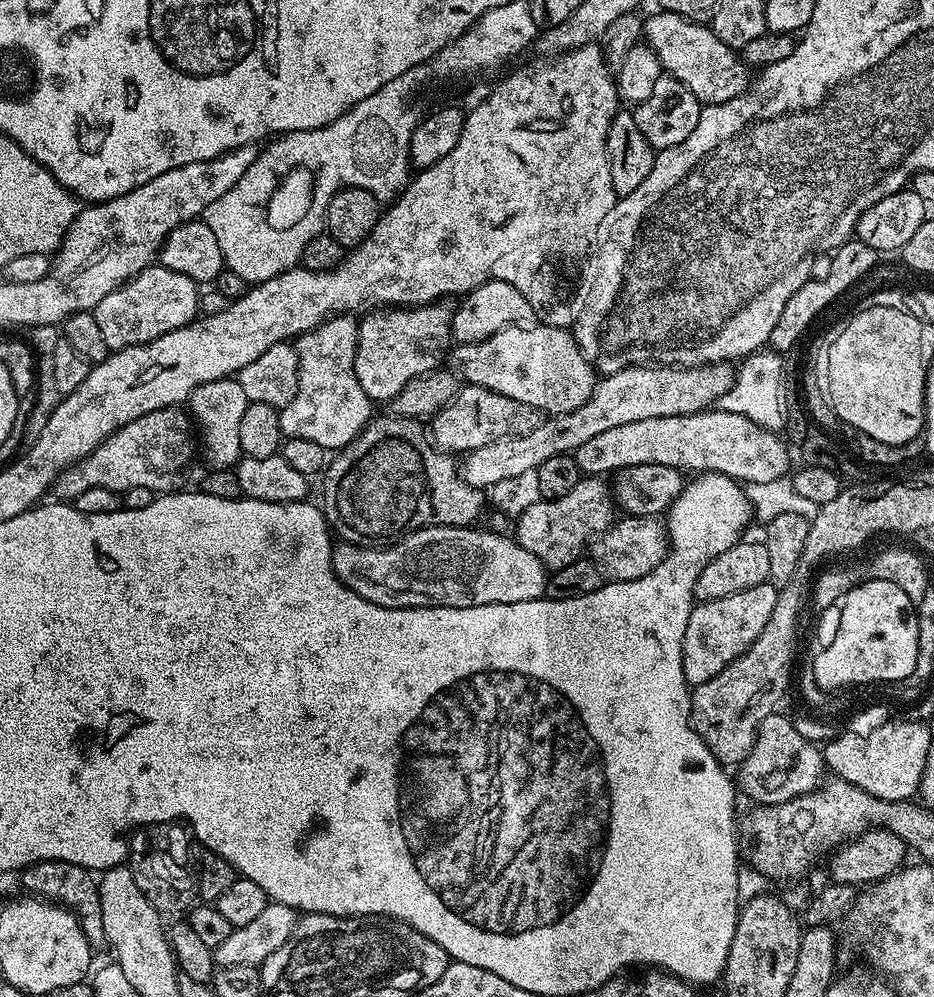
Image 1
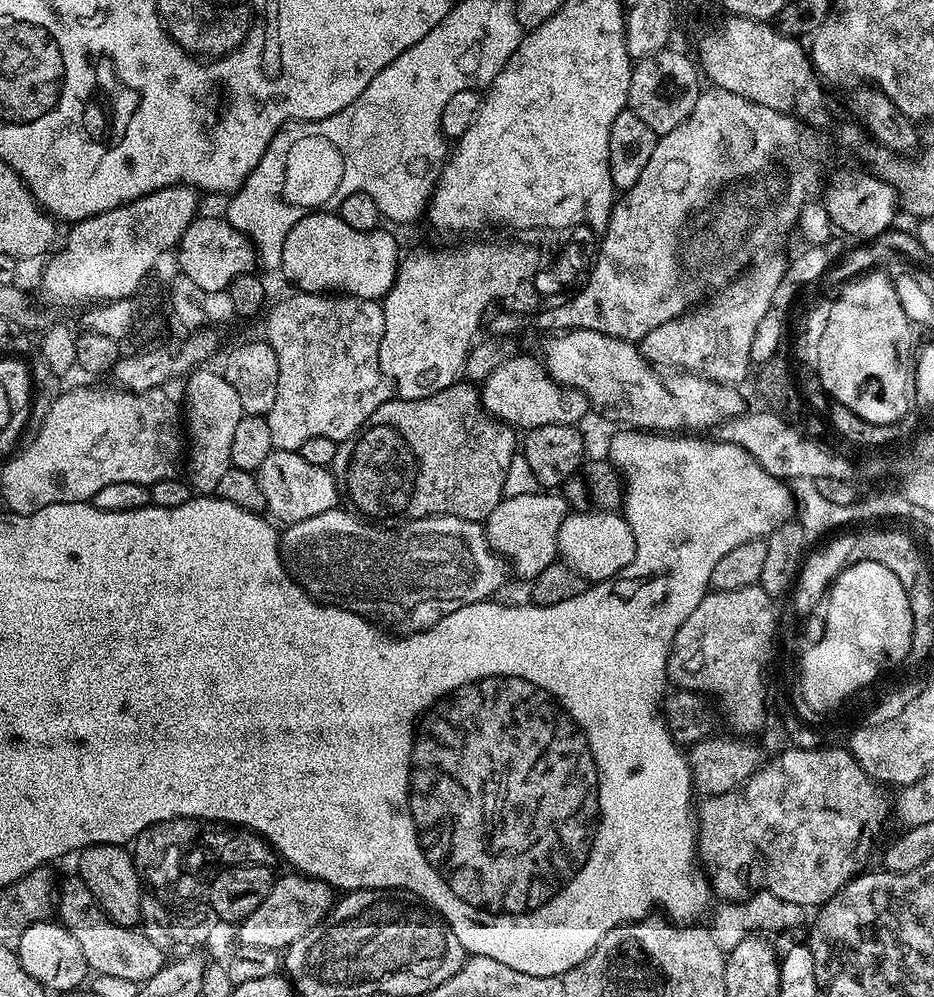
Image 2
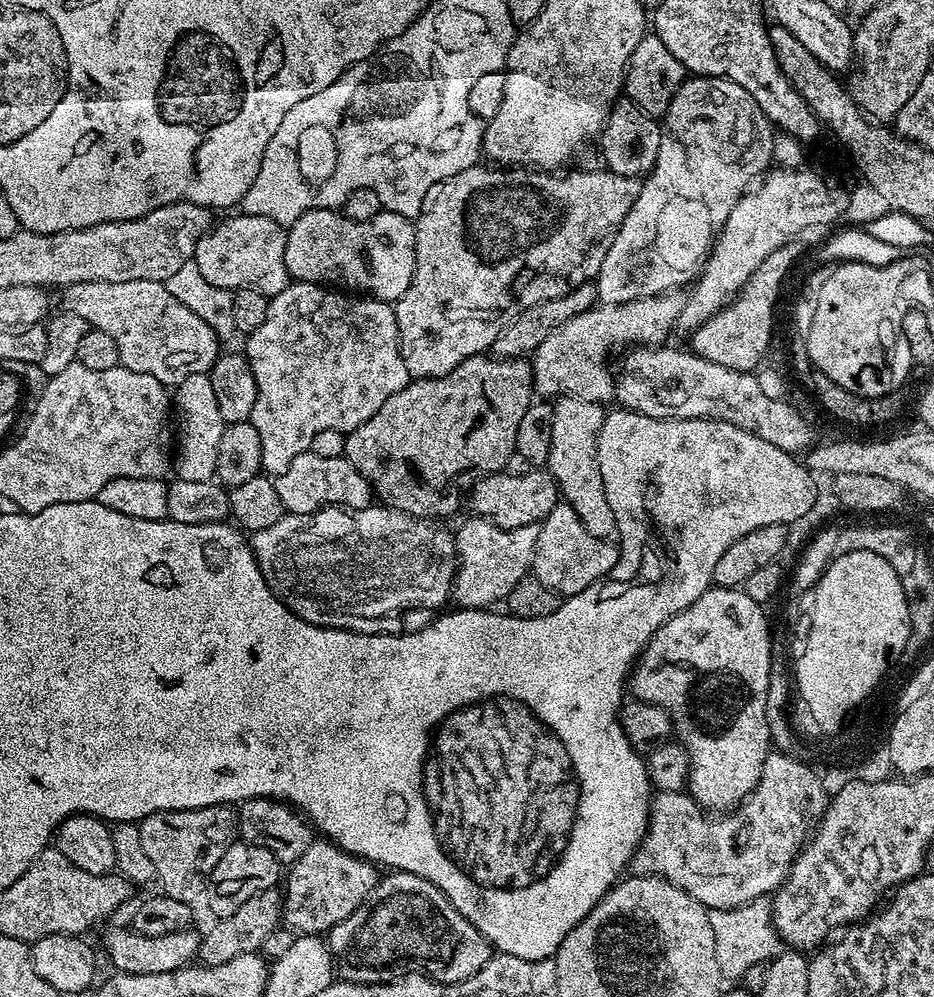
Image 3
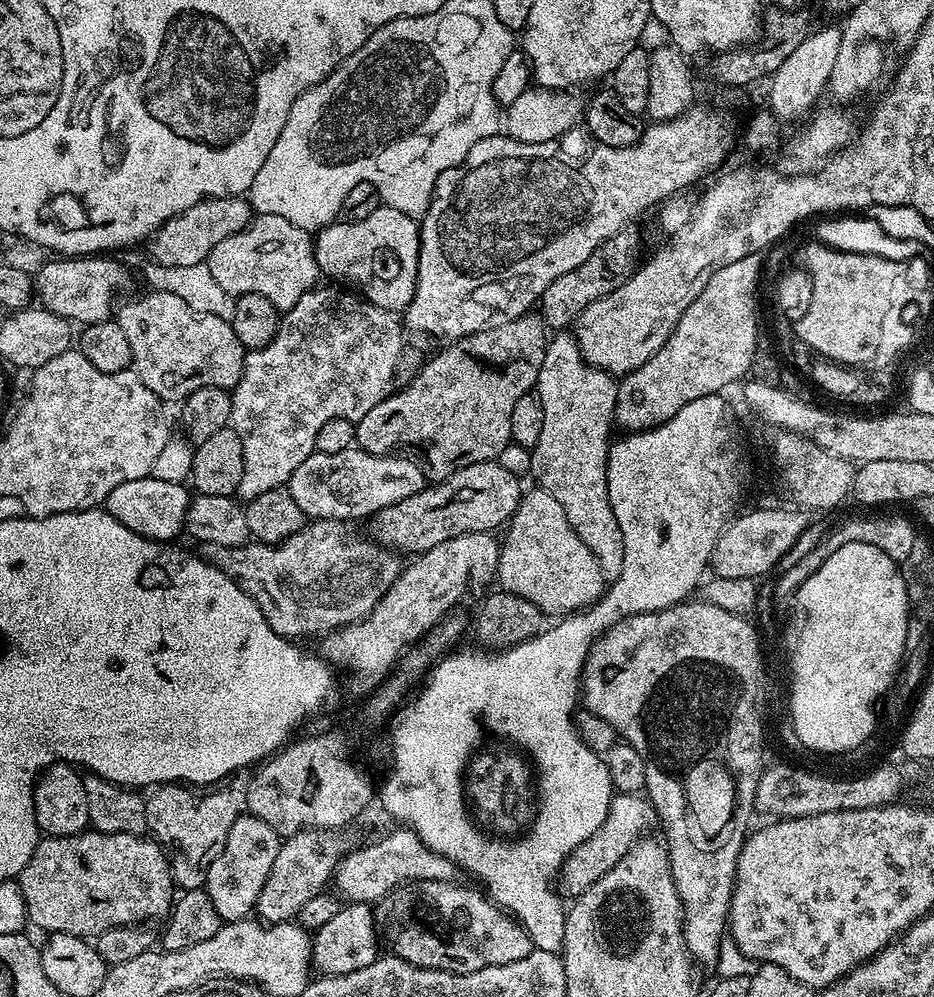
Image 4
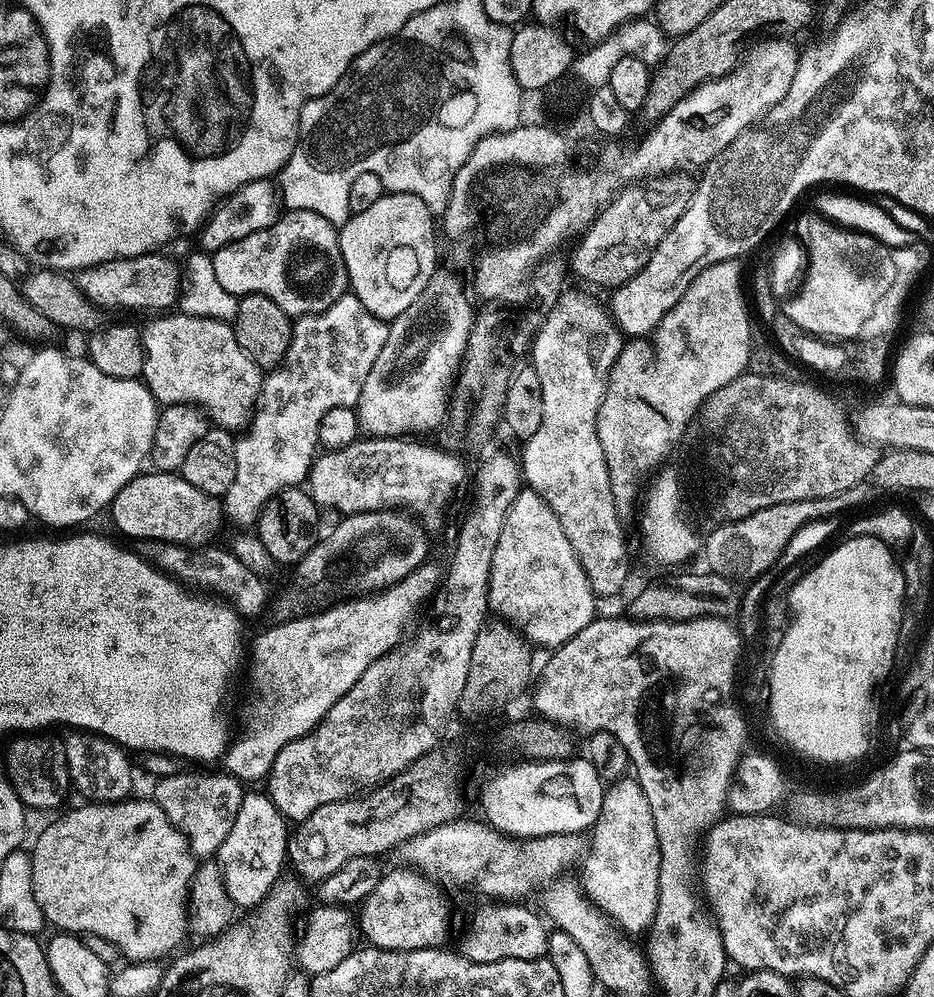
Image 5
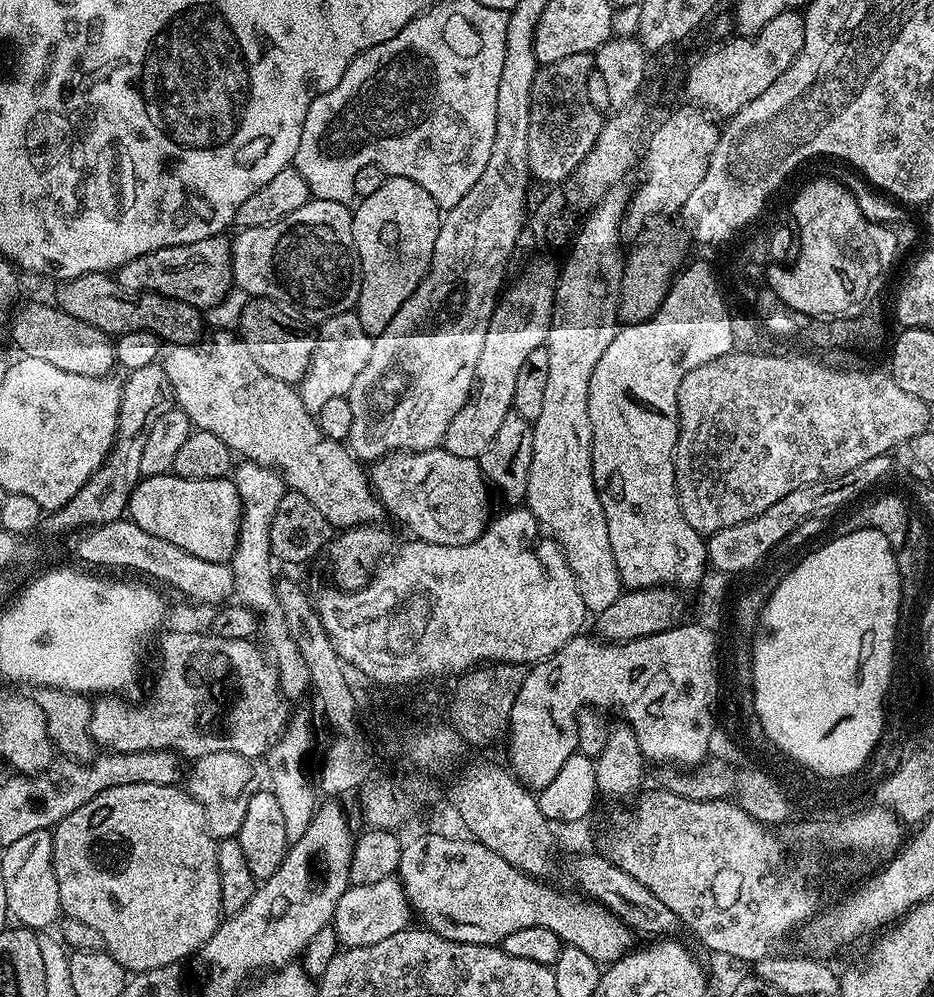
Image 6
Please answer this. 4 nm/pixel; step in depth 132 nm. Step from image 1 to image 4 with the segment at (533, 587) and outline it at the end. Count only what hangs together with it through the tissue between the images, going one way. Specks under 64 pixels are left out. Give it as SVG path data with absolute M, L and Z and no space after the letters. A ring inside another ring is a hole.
M312 520L293 536L287 536L281 544L249 542L237 548L200 544L198 552L254 600L277 634L289 638L320 638L369 616L402 571L401 557L397 553L380 547L367 535L359 536L352 528L355 527L342 520Z

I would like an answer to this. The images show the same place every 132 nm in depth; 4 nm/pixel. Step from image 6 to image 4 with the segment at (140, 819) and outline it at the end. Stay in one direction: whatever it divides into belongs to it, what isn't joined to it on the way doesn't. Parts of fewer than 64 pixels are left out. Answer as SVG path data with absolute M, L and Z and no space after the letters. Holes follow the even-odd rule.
M85 830L79 832L77 836L50 836L41 839L40 843L36 845L30 862L26 862L26 866L20 871L18 883L22 890L22 898L26 902L28 924L31 927L41 928L44 934L61 932L62 934L95 938L101 932L110 930L114 926L156 922L152 920L158 919L159 916L161 918L167 917L171 913L174 903L174 881L172 878L172 868L168 865L168 857L165 856L163 848L155 840L144 834L135 836L134 834L106 834L105 832L97 832L95 830Z

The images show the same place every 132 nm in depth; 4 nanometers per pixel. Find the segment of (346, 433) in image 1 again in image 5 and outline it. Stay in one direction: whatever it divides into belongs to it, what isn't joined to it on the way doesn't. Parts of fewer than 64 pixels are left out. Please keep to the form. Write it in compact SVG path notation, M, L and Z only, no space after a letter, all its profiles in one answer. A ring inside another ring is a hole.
M351 294L338 298L338 302L334 302L334 306L326 311L299 317L293 323L292 341L284 361L263 377L256 411L252 413L246 431L236 441L234 483L222 497L222 512L240 527L238 529L251 529L259 520L266 502L273 500L282 490L303 485L307 481L318 452L318 422L322 422L322 414L326 414L326 410L334 410L334 406L355 408L362 394L362 382L366 382L366 374L370 374L374 358L382 354L382 346L386 346L387 341L388 324L370 314L357 296Z

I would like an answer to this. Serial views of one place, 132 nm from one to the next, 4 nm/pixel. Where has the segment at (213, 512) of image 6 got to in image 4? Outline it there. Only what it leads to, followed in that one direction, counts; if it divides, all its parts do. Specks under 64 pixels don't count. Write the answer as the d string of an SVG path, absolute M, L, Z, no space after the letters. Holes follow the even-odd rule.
M143 476L134 482L122 482L122 486L114 486L110 494L105 498L103 507L126 530L134 530L134 534L145 536L151 540L172 542L176 535L185 531L187 508L190 501L190 492L184 484L174 482L162 482L153 476Z

